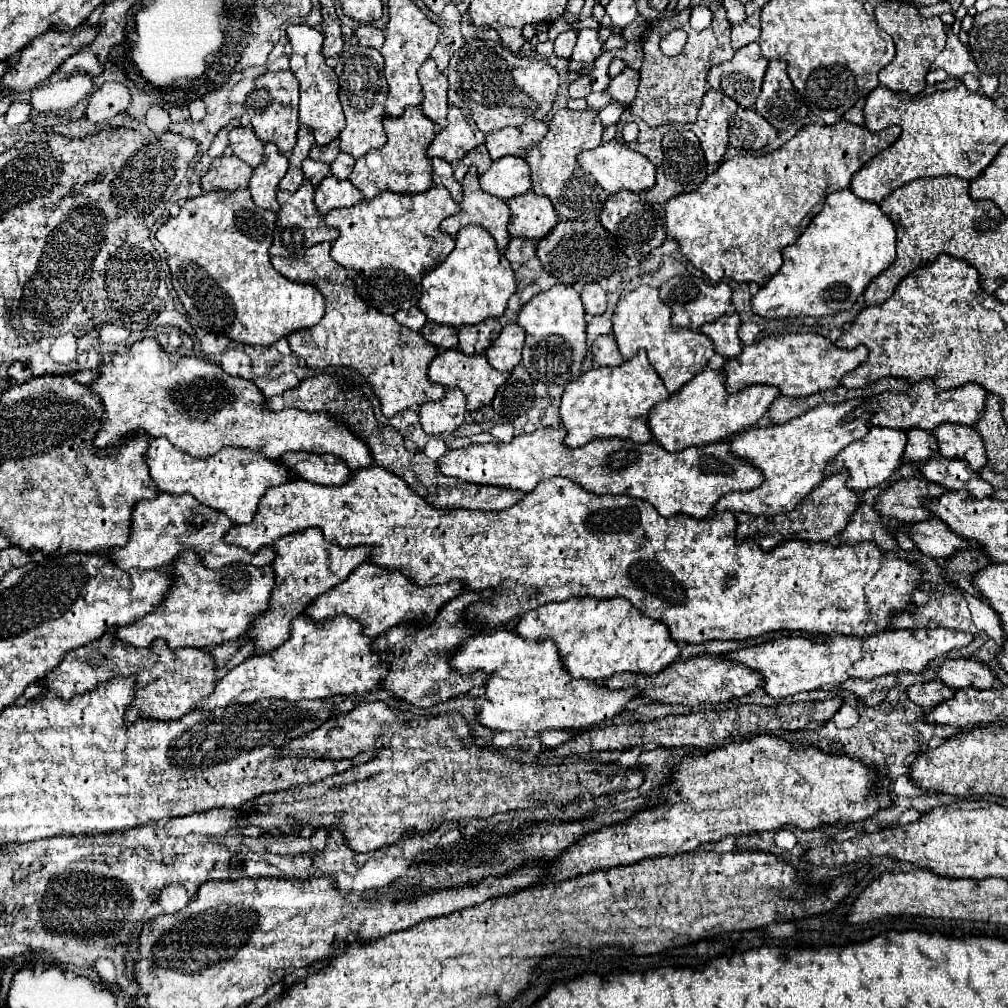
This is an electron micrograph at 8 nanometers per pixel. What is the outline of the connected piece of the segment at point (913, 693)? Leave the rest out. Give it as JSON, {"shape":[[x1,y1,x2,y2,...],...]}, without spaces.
{"shape":[[932,680,932,682,924,682,924,684,914,684,906,690,908,698,918,704,920,708,934,708,936,704,940,704,946,698,954,696,954,690,948,688,946,684,942,684,940,680]]}

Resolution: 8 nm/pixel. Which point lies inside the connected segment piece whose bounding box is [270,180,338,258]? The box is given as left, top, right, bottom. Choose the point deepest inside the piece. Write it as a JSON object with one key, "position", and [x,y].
{"position":[299,225]}

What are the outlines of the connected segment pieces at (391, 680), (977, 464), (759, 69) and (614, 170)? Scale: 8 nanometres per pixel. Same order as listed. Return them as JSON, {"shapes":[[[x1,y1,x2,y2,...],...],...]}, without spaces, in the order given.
{"shapes":[[[462,592,448,604,444,604,438,612,438,616,426,624,426,626,410,626,402,624,396,628,390,628,382,636,378,636,372,642,372,652,380,656,382,662,388,664,388,674,382,678,380,686,388,690,394,698,420,706,420,708,432,708,438,702,444,702,448,698,454,698,458,694,470,692,474,686,482,686,486,682,484,672,474,672,470,676,460,676,456,670,450,668,448,656,462,644,462,640,474,636,470,628,464,624,462,610,468,604,474,604,480,600,480,592]],[[940,424,932,430,938,452,950,460,966,460,968,466,978,472,986,464,986,448,972,426,962,424]],[[752,42,740,48,732,60,712,66,708,72,708,84,730,96,738,106,752,108,766,68,768,60,760,54,758,42]],[[612,140,608,144,600,144,594,150,580,152,578,164,584,168,584,172,588,172,596,178,596,182,604,188,606,194,616,194,620,190,644,192,644,190,650,190,654,186,654,176,656,176,654,164,646,156,626,148,624,144,618,144,616,140]]]}

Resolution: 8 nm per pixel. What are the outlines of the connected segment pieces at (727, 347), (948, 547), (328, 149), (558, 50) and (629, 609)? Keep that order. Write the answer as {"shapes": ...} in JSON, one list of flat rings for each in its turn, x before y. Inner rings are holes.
{"shapes":[[[724,314,716,322,704,324,700,332,712,340,716,354,726,358,736,358,742,352,742,340,738,338,738,328,740,328,738,314,730,314,730,316]],[[938,518,914,522,910,526,906,524,904,532,914,540,914,544,922,554,934,558,950,558,954,552,962,548,978,548,976,542,964,540,956,536,952,530,948,530,948,526]],[[332,140,330,144,326,144,324,148,320,146,312,146,312,152,310,152,310,158,314,160,320,160,320,162,332,162,336,156,340,154,340,148,338,148,338,140]],[[568,30,564,34,560,34,554,42,554,54,560,56,560,58,570,58,572,56,572,50,574,50,574,44,576,44,576,32,574,30]],[[588,596,552,602,526,612,516,632,530,642,552,638,566,672,570,672,572,678,584,680,604,680,618,672,658,674,680,654,680,646,670,638,668,628,640,614,626,598,596,600]]]}

